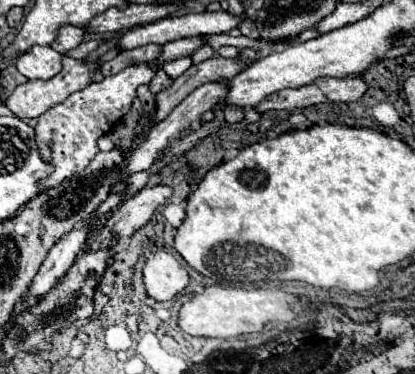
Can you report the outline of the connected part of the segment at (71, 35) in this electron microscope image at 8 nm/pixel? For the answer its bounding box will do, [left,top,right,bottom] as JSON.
[51,25,85,55]

